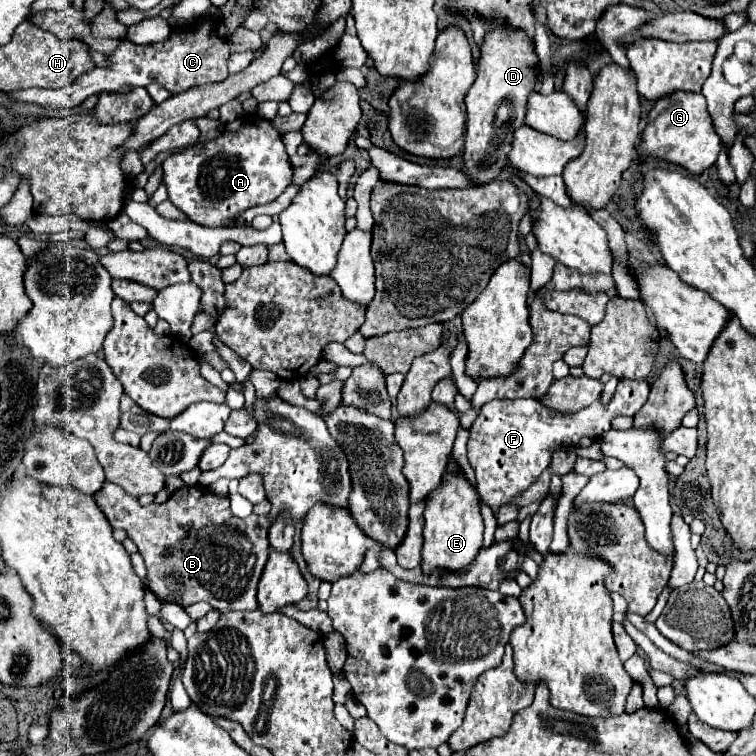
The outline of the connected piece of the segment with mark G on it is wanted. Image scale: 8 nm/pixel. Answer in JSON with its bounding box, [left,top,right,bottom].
[638,91,722,173]

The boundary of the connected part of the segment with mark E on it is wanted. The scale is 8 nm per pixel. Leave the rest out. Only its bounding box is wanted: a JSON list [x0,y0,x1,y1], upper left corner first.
[420,465,484,573]

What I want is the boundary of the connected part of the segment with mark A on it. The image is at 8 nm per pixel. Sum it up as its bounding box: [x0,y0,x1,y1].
[164,113,292,227]

